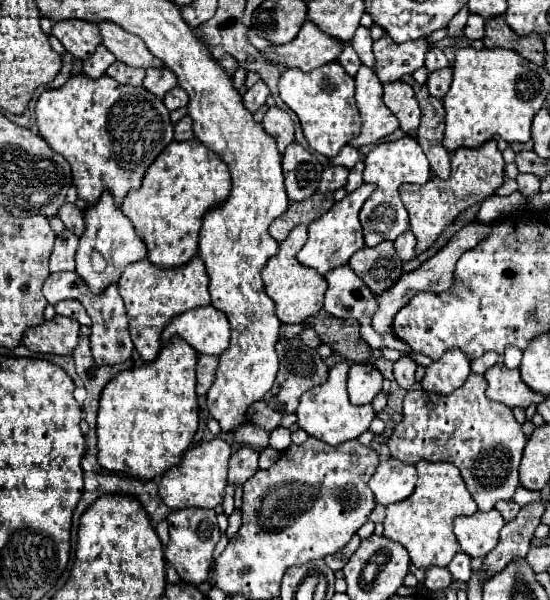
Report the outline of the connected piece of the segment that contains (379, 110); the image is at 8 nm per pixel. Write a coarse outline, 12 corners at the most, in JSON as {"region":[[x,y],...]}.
{"region":[[371,67],[355,75],[363,129],[353,147],[373,145],[399,127]]}

